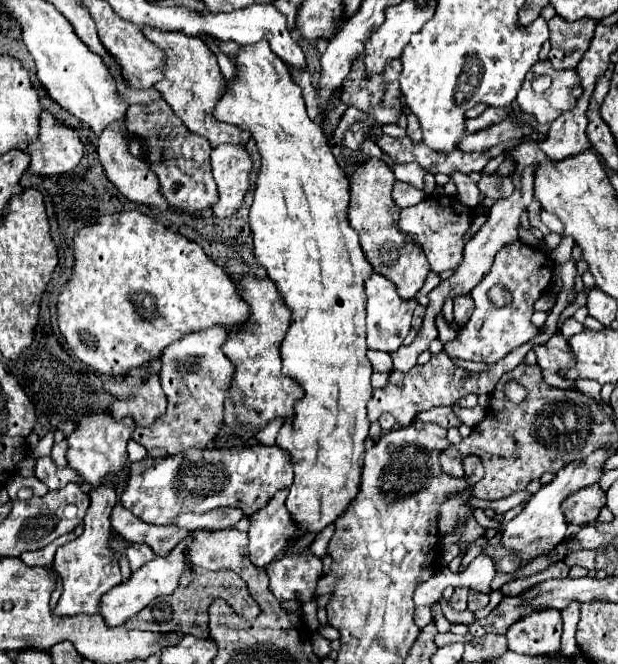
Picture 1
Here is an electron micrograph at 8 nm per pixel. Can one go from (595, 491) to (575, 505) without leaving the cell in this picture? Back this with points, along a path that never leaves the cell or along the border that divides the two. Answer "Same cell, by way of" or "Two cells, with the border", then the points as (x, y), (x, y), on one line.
Same cell, by way of (589, 505)

